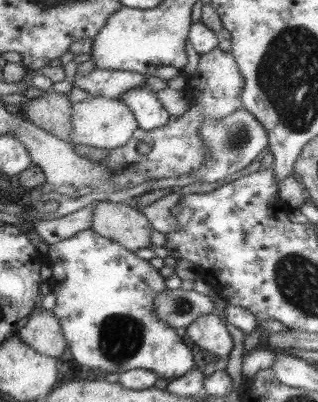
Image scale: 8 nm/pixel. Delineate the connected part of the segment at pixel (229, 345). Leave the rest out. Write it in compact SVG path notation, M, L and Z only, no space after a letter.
M216 312L198 316L186 326L186 336L204 349L213 359L228 358L233 350L233 339L225 322Z

